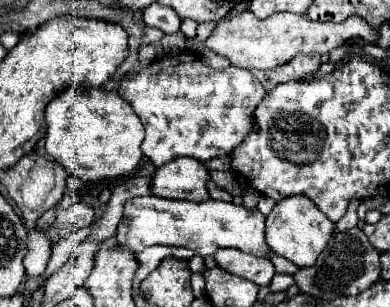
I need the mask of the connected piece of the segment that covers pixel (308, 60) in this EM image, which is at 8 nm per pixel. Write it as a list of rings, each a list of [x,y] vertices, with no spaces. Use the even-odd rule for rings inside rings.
[[[298,54],[290,62],[276,66],[272,70],[250,70],[258,82],[266,88],[272,90],[274,86],[290,80],[300,80],[306,76],[312,76],[320,68],[320,54],[310,56],[310,54]]]

